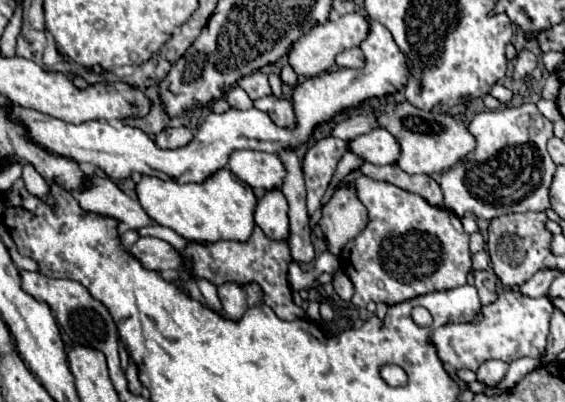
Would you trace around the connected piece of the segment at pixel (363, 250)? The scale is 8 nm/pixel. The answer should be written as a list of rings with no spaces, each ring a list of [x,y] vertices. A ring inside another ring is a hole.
[[[366,176],[356,180],[356,190],[358,198],[368,208],[370,222],[340,254],[342,268],[356,288],[350,300],[356,308],[364,308],[370,300],[392,306],[428,292],[458,288],[466,284],[468,272],[474,274],[482,306],[488,306],[498,298],[496,274],[492,270],[472,270],[468,234],[454,212],[430,206],[412,192]]]

